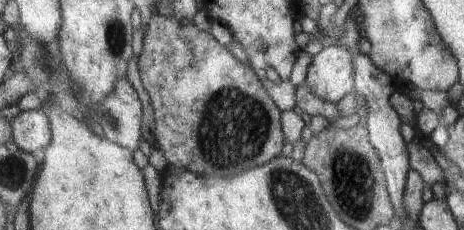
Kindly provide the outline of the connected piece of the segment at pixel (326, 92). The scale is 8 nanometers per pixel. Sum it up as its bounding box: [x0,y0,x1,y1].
[304,44,356,103]

